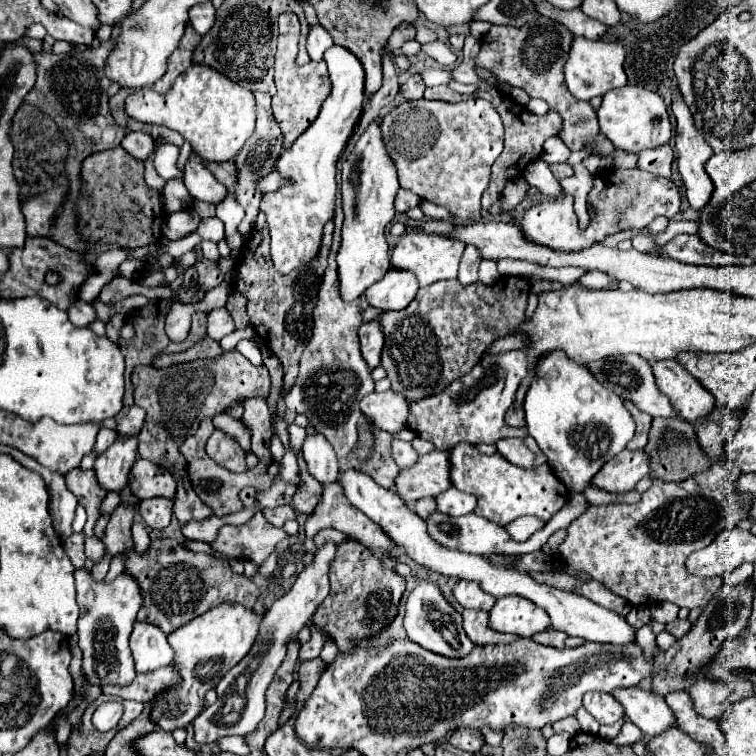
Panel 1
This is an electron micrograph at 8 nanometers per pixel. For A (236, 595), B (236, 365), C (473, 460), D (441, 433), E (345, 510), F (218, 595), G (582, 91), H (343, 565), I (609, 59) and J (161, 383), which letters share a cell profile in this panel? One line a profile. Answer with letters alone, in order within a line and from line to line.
A F
B J
C
D
E
G I
H

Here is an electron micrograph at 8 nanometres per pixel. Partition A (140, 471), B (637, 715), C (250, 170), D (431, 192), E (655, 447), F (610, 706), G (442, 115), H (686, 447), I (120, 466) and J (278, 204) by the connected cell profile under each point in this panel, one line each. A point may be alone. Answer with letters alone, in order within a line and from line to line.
A
B
C
D G
E H
F
I
J

